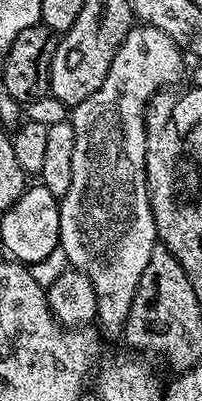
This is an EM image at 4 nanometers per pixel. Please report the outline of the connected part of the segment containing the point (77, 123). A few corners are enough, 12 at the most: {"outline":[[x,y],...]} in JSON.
{"outline":[[133,26],[71,112],[60,246],[119,336],[158,246],[144,111],[182,49]]}

